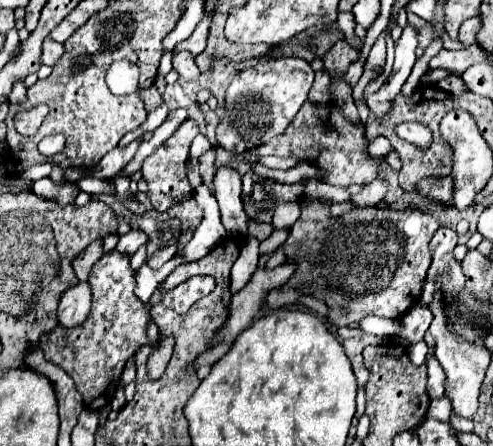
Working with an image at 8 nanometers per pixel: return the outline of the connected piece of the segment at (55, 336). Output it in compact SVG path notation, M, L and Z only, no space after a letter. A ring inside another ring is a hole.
M116 249L104 253L92 267L88 283L92 285L92 309L88 319L74 329L56 325L56 329L42 335L40 347L46 361L62 367L74 379L76 389L84 397L84 405L98 411L112 401L128 357L142 345L148 345L146 325L150 317L144 303L134 295L136 271L130 267L130 257L126 253L118 253Z

